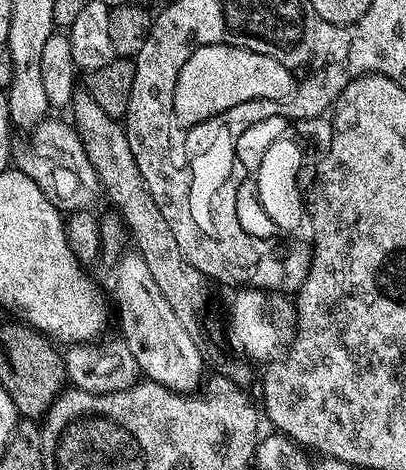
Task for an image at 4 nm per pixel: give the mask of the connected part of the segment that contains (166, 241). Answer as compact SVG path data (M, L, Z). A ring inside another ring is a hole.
M85 89L75 90L68 114L71 115L69 118L72 120L72 126L78 132L80 141L88 153L88 161L92 161L92 169L96 169L96 177L101 181L105 194L110 194L111 201L118 206L117 214L124 220L129 238L135 244L138 242L138 254L144 257L148 269L152 272L152 279L156 281L156 285L160 285L160 293L164 293L168 305L172 305L172 311L176 313L176 317L180 317L180 325L188 329L188 333L202 350L203 360L209 366L211 363L214 369L227 375L233 383L246 385L250 379L250 371L245 367L247 364L233 363L226 356L227 348L221 347L221 343L224 343L223 324L221 327L216 320L205 319L202 316L206 311L205 291L208 279L181 253L172 228L168 221L164 221L164 213L160 213L160 209L152 201L152 193L149 192L149 187L137 168L136 160L132 157L125 126L117 118L100 109Z

